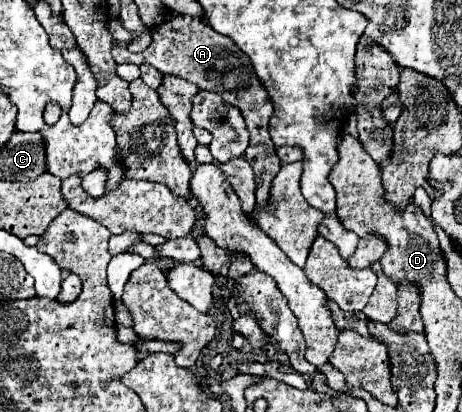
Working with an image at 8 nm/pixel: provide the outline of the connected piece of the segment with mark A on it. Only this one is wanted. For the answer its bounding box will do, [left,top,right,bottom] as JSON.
[113,16,281,208]

